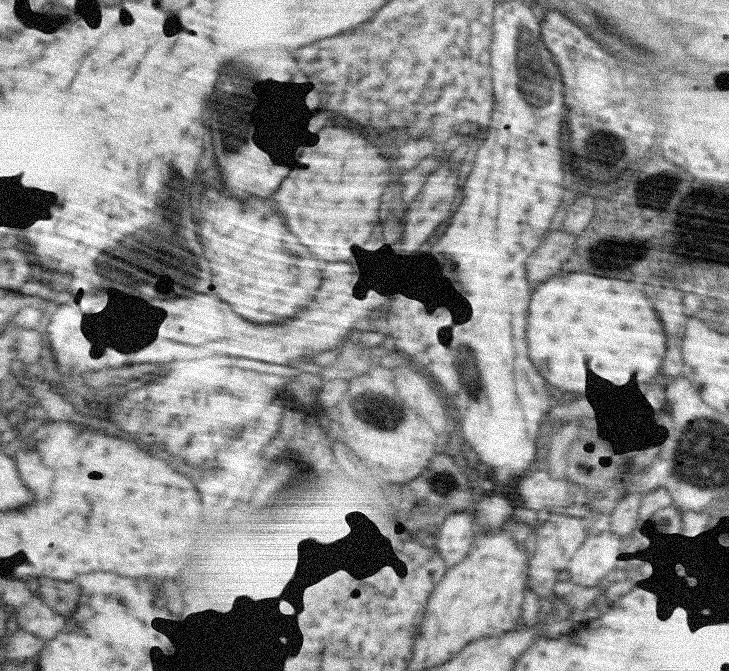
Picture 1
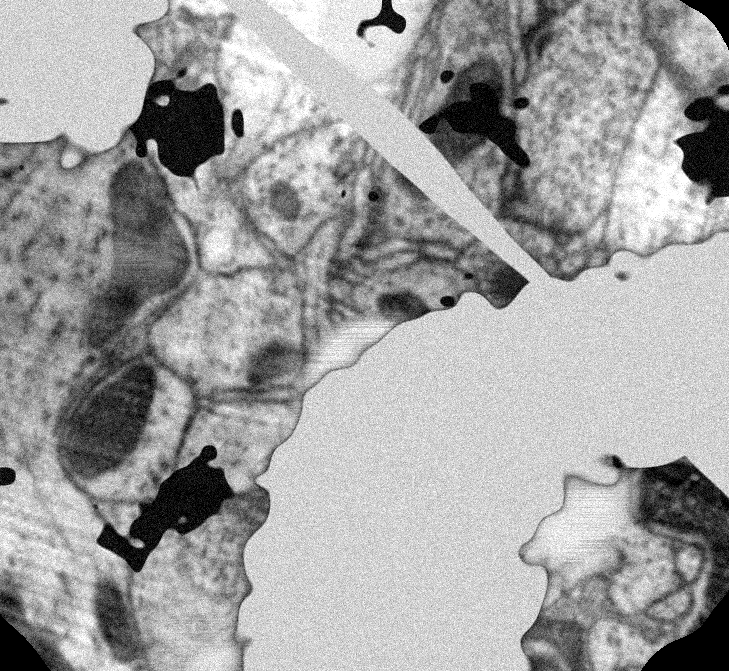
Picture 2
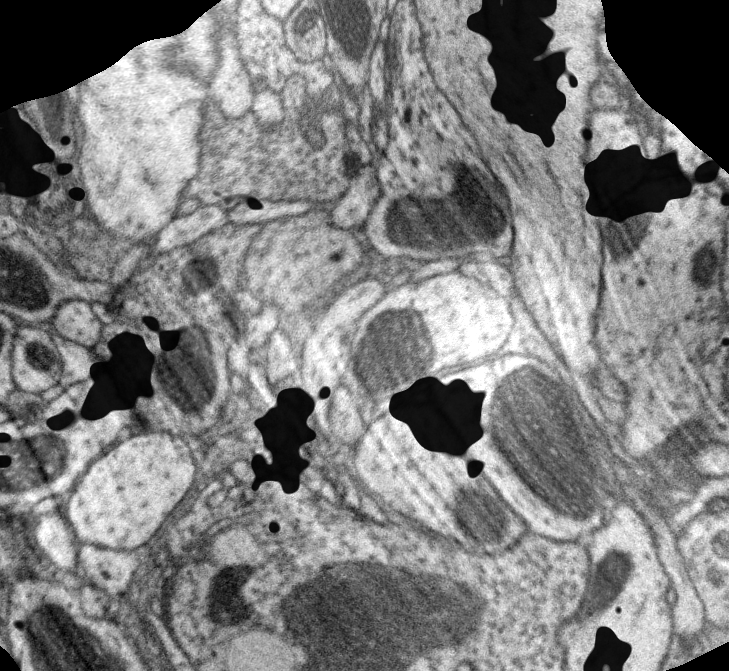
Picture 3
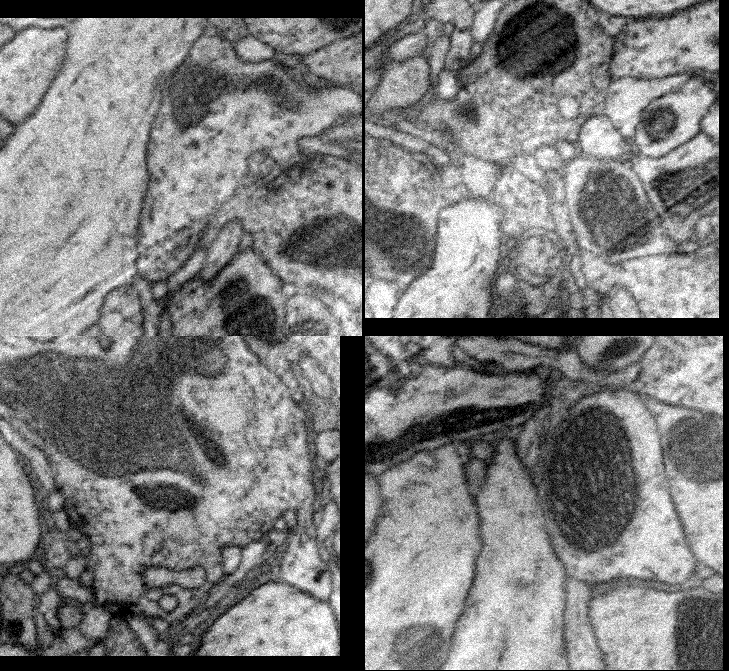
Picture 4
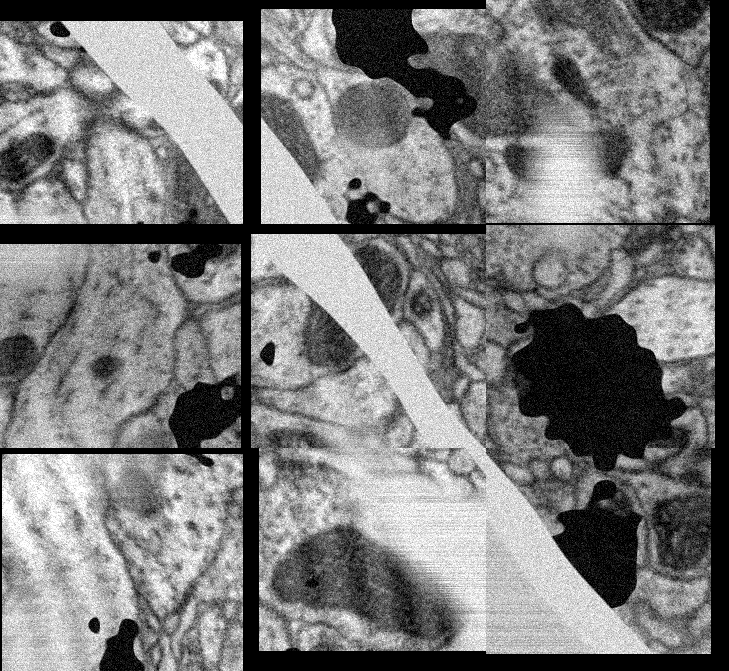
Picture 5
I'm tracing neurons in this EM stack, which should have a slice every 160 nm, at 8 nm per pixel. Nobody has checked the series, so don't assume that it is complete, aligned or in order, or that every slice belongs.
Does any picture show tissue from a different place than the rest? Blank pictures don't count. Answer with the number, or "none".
none

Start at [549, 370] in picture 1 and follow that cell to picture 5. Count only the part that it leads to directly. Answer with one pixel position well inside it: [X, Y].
[673, 321]

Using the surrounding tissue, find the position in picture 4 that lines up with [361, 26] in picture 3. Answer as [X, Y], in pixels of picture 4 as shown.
[231, 285]

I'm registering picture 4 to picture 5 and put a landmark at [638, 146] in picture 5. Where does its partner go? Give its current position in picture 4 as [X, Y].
[244, 463]

